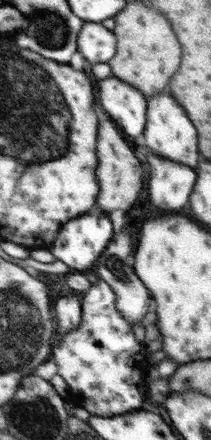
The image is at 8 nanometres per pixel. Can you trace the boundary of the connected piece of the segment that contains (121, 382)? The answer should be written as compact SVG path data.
M100 278L99 282L87 291L83 303L82 324L75 331L61 337L55 344L54 361L59 367L59 373L70 385L72 397L91 415L99 417L111 417L141 410L147 399L148 388L145 378L146 373L152 368L149 364L151 351L137 339L133 325L118 308L118 295L107 281Z

